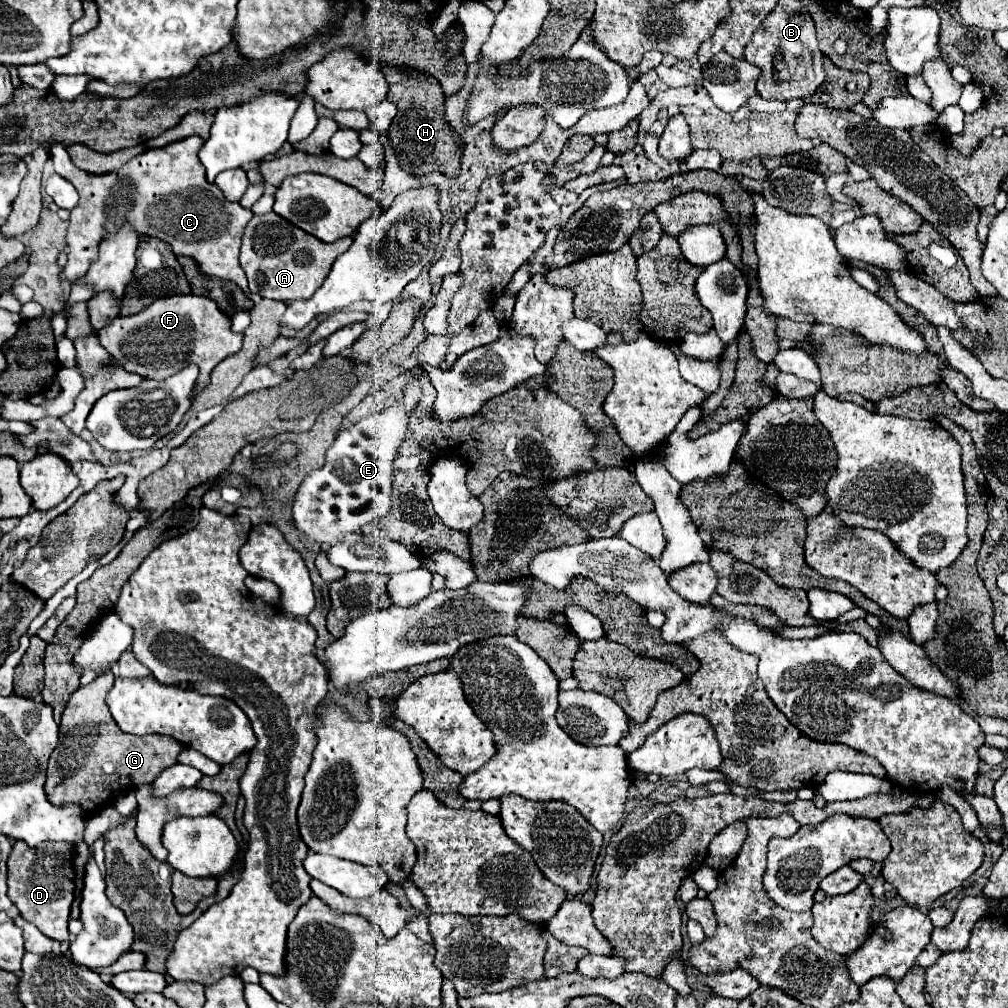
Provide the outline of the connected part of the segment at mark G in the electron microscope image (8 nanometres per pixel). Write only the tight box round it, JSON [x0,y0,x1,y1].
[45,673,183,817]

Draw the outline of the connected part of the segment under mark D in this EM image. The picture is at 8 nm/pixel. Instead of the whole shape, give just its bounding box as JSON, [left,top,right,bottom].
[7,841,73,941]

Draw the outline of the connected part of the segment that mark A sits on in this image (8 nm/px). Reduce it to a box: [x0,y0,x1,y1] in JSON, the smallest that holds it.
[241,213,353,301]

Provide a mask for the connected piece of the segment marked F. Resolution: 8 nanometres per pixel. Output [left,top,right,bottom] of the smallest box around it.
[99,295,243,393]

